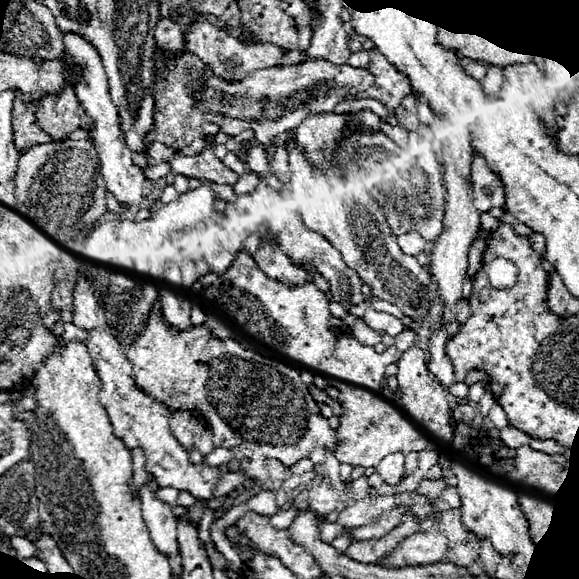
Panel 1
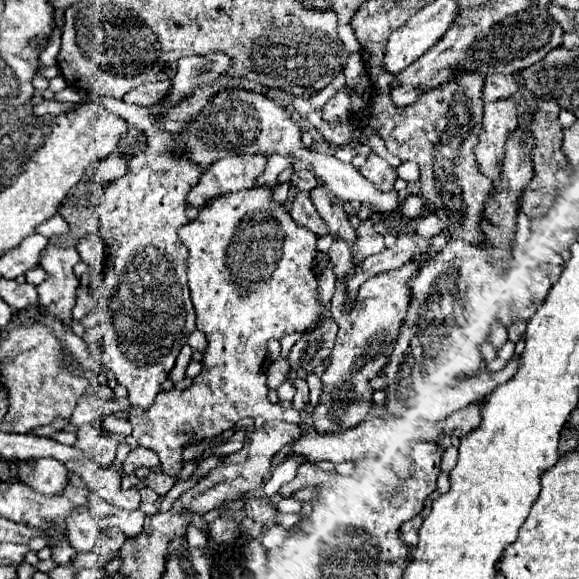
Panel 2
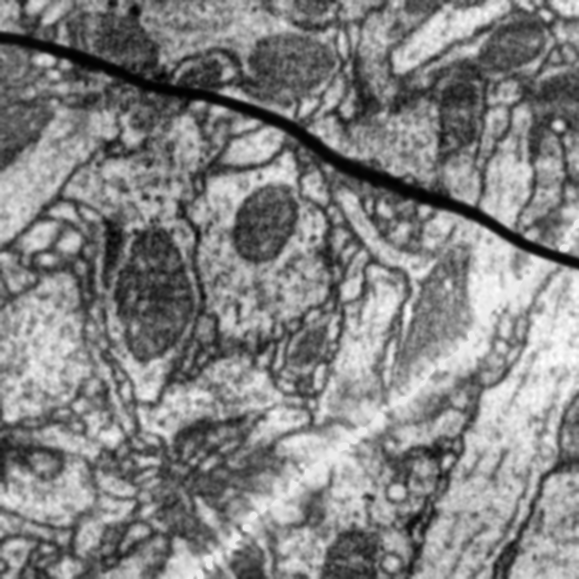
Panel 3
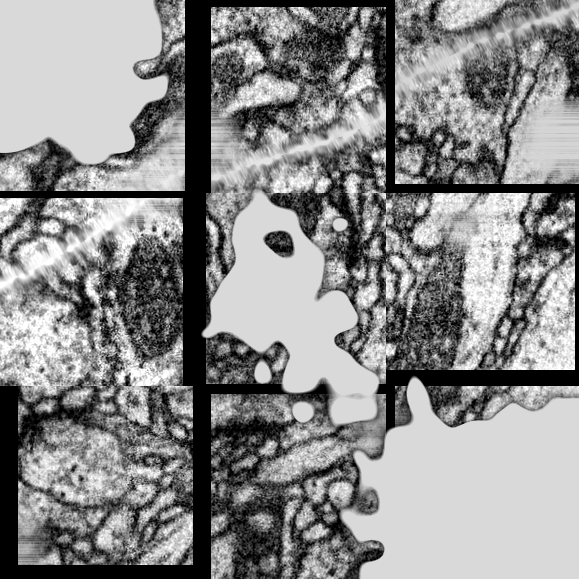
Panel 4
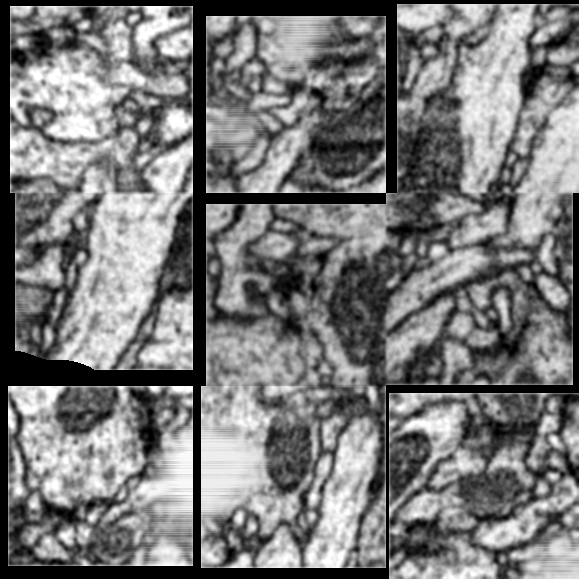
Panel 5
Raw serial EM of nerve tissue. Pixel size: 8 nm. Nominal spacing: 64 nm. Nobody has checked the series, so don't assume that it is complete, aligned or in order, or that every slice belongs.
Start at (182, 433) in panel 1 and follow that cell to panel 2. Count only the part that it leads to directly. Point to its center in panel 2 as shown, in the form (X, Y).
(92, 249)

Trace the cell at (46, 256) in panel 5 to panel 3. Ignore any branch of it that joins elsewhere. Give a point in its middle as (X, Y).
(449, 424)

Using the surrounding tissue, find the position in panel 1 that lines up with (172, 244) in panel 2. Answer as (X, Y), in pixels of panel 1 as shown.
(212, 347)

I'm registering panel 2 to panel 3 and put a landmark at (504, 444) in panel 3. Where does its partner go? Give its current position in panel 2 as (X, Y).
(503, 447)

